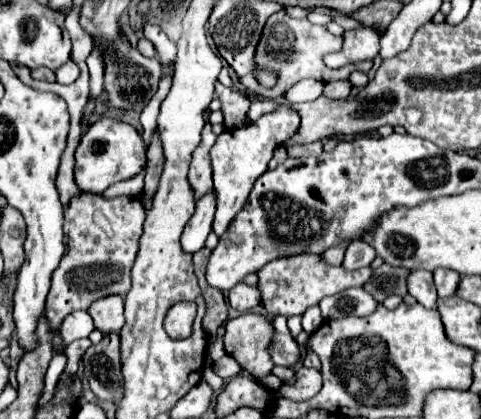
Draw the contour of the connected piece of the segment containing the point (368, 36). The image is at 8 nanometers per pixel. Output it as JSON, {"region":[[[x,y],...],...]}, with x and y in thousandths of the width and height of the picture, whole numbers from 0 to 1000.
{"region":[[[738,67],[713,76],[713,119],[701,129],[676,134],[676,153],[705,162],[717,153],[738,153],[755,143],[775,143],[788,129],[788,76],[775,67]]]}

